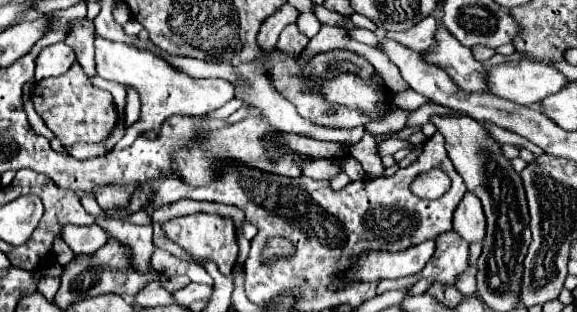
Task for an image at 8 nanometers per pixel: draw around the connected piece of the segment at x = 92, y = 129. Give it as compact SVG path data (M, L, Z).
M74 64L64 76L35 83L33 93L40 95L32 97L35 111L64 146L72 146L76 142L102 142L112 134L112 128L118 122L112 94L92 86L90 78L78 64Z

